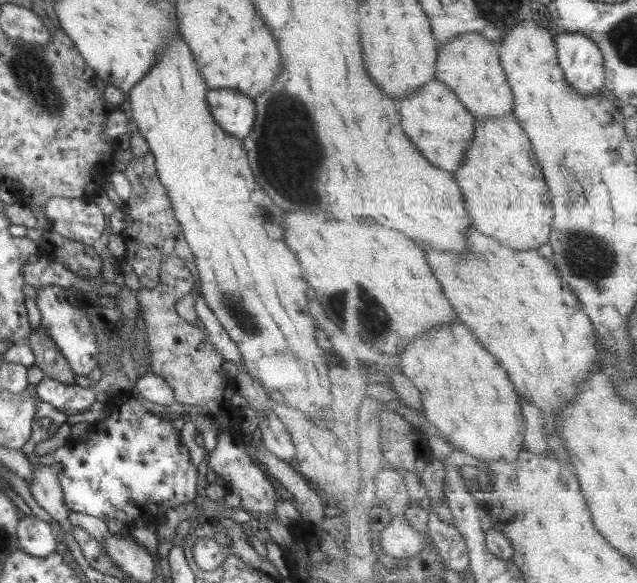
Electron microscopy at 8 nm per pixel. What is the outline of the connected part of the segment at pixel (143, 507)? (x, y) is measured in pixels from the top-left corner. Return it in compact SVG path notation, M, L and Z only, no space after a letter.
M129 391L110 393L104 403L109 416L95 422L89 441L63 444L43 455L35 452L35 445L53 438L48 428L39 428L38 420L65 417L65 413L47 402L36 405L30 436L21 452L31 465L53 464L59 468L58 482L65 507L99 518L104 523L119 519L127 524L136 519L154 519L174 505L192 502L197 495L192 488L196 468L190 463L187 448L171 422L141 406Z

